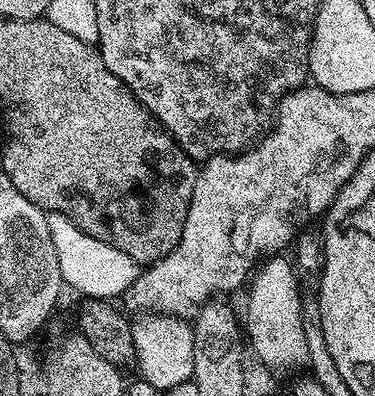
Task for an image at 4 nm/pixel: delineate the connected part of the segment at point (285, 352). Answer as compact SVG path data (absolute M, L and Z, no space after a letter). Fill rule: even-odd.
M283 255L270 256L254 270L248 286L250 289L245 307L245 317L243 313L243 331L246 340L248 344L250 341L260 364L268 366L272 371L297 369L301 366L304 368L309 362L307 337L303 332L303 297L300 297L297 285L298 274L294 264L290 260L288 262L284 257Z

